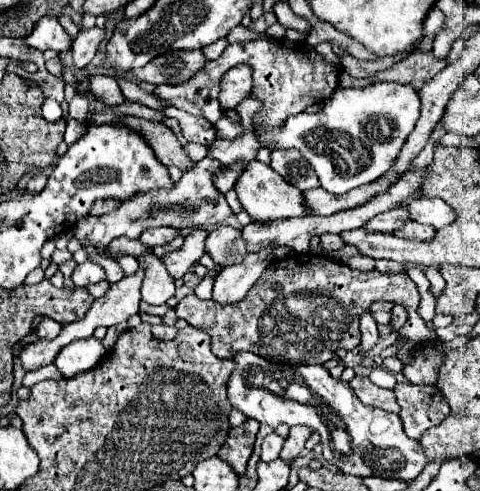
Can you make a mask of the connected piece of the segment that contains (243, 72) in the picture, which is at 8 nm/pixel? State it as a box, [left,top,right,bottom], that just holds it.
[219,66,251,110]

